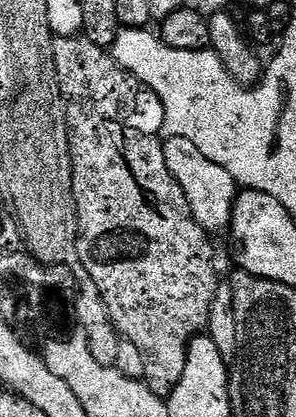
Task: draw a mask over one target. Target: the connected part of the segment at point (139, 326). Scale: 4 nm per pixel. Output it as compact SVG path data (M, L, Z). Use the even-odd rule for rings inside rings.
M92 154L72 163L80 266L88 273L89 283L98 288L121 339L140 353L144 361L142 378L150 392L167 400L172 397L178 380L182 380L182 372L186 372L188 345L207 327L210 304L216 298L218 279L216 258L212 255L213 239L192 219L192 214L180 214L180 206L176 210L144 210L139 190L115 190L116 186L108 190L108 174L100 174L100 170L108 170L108 166L100 166L100 158L92 158Z

